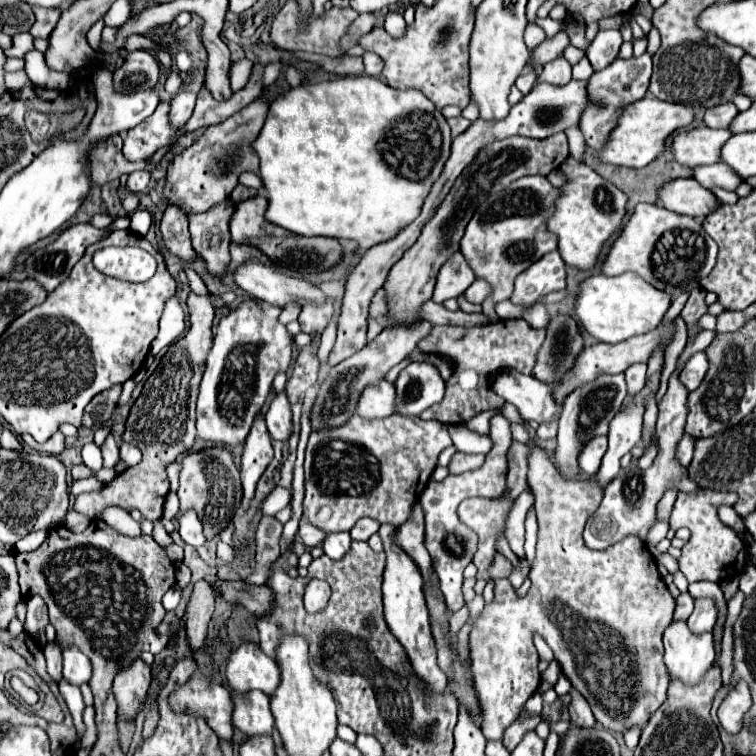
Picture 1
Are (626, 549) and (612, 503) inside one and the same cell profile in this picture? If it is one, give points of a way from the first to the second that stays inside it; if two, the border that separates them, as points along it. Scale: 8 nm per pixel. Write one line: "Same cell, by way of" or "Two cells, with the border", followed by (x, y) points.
Two cells, with the border (603, 490), (603, 499), (598, 510), (586, 523), (585, 531), (583, 532), (585, 544), (590, 549), (604, 550), (630, 535), (637, 535), (645, 542)

